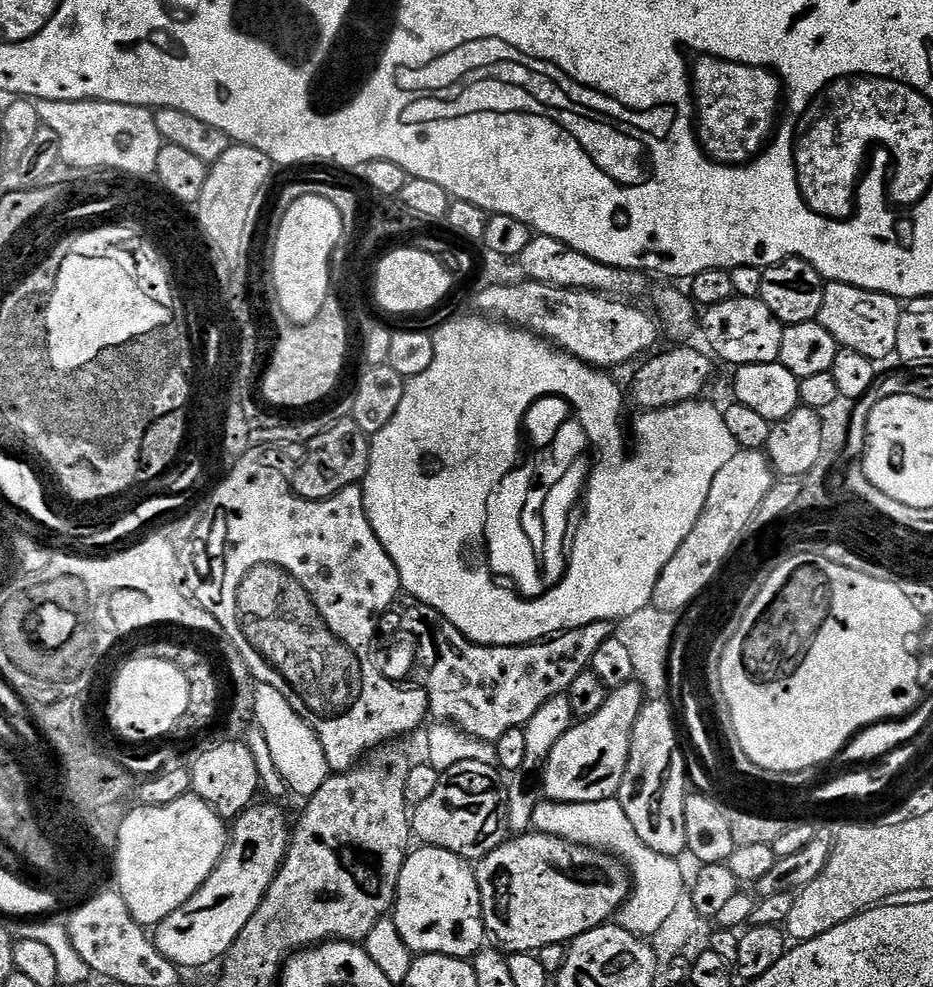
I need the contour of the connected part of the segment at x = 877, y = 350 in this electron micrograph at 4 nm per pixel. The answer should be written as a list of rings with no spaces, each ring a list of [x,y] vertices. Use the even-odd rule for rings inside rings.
[[[828,282],[824,285],[822,310],[818,322],[840,344],[841,348],[858,350],[858,354],[866,354],[874,362],[881,362],[887,356],[896,356],[898,342],[898,322],[902,304],[895,296],[887,296],[881,292],[871,292],[858,286]]]

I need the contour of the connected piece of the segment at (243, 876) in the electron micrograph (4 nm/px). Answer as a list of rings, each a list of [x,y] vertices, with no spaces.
[[[257,803],[236,817],[230,828],[228,849],[225,850],[216,869],[210,874],[210,878],[206,878],[204,885],[181,908],[171,912],[161,924],[155,925],[156,948],[172,964],[185,970],[185,968],[204,968],[207,964],[214,963],[216,959],[217,963],[227,956],[238,934],[242,934],[246,922],[250,922],[258,906],[262,906],[262,898],[266,898],[266,890],[270,890],[270,882],[278,874],[290,843],[290,820],[288,824],[287,814],[276,805],[279,803],[268,803],[272,804]]]

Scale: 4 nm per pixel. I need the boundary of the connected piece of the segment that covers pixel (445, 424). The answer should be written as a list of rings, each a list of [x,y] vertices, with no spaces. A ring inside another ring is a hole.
[[[471,314],[472,316],[460,316],[457,320],[448,320],[440,329],[435,329],[432,341],[434,342],[434,362],[430,362],[430,366],[426,370],[422,370],[422,374],[411,377],[405,383],[404,393],[402,394],[402,406],[398,406],[398,414],[394,414],[394,418],[390,418],[390,423],[386,426],[382,426],[382,430],[378,430],[370,440],[372,449],[370,450],[370,462],[368,463],[368,469],[364,475],[362,481],[362,487],[364,490],[364,509],[368,515],[368,521],[370,526],[374,530],[374,534],[378,538],[378,542],[382,542],[382,546],[386,550],[386,554],[394,562],[394,566],[398,570],[400,575],[400,586],[405,593],[409,592],[416,600],[421,600],[421,605],[424,608],[432,608],[442,618],[446,618],[451,624],[456,627],[459,632],[465,636],[466,639],[472,640],[475,644],[493,644],[494,646],[510,646],[511,644],[535,644],[537,642],[543,642],[559,633],[568,632],[572,628],[581,628],[586,626],[590,622],[602,622],[603,620],[610,620],[613,622],[624,621],[627,616],[638,613],[643,608],[649,607],[652,603],[652,595],[654,594],[654,586],[658,582],[658,578],[662,574],[662,570],[666,566],[666,562],[670,562],[670,558],[674,558],[674,554],[678,550],[678,546],[682,546],[682,542],[686,542],[686,534],[690,534],[690,530],[694,530],[694,526],[698,522],[698,518],[702,514],[702,510],[706,506],[706,498],[710,498],[710,484],[714,482],[714,477],[718,475],[718,470],[722,470],[722,466],[726,466],[726,462],[730,462],[730,458],[734,458],[734,454],[737,452],[736,443],[734,442],[734,434],[730,434],[730,429],[726,427],[726,418],[723,411],[718,407],[715,408],[712,404],[707,404],[707,399],[700,398],[695,400],[687,400],[681,404],[672,404],[669,408],[653,408],[651,410],[644,410],[639,413],[640,417],[636,420],[636,453],[633,454],[629,460],[624,460],[624,432],[620,429],[620,415],[624,412],[624,400],[626,404],[626,396],[620,393],[620,388],[616,385],[616,380],[607,371],[599,368],[594,368],[592,365],[582,362],[578,357],[570,355],[569,352],[564,351],[562,348],[556,347],[555,344],[547,341],[542,336],[536,335],[535,332],[529,332],[527,328],[518,328],[511,324],[506,324],[498,320],[493,320],[483,314]],[[544,392],[564,392],[564,396],[568,396],[571,400],[576,400],[576,408],[580,408],[580,416],[584,416],[584,424],[590,425],[595,428],[596,437],[600,443],[602,449],[602,463],[599,470],[596,472],[596,478],[592,479],[592,501],[590,501],[590,518],[585,523],[585,530],[581,531],[581,534],[575,539],[574,545],[576,546],[575,559],[572,564],[572,571],[567,579],[564,580],[564,585],[556,589],[556,592],[552,591],[552,595],[546,599],[539,601],[537,604],[520,604],[520,600],[516,600],[513,596],[508,596],[508,592],[500,592],[500,588],[496,588],[496,584],[492,584],[492,580],[488,580],[488,572],[484,572],[484,568],[480,568],[475,562],[469,562],[466,558],[466,554],[476,549],[477,546],[484,539],[484,527],[486,526],[486,498],[490,498],[490,490],[494,490],[494,486],[498,486],[498,482],[502,480],[504,471],[512,465],[512,456],[516,448],[516,424],[520,424],[520,412],[524,412],[524,408],[528,408],[528,404],[532,404],[532,400],[536,400],[536,396],[544,396]]]

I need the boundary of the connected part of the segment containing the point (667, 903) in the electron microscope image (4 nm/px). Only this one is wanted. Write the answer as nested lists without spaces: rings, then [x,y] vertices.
[[[541,799],[534,810],[532,828],[537,832],[568,840],[572,844],[595,848],[623,861],[630,873],[630,891],[627,900],[619,910],[618,923],[621,928],[626,929],[627,932],[633,932],[635,936],[652,938],[674,909],[681,907],[683,900],[680,899],[683,896],[685,899],[686,884],[684,888],[684,872],[680,869],[681,861],[650,850],[650,846],[646,846],[646,842],[642,842],[642,838],[638,838],[634,825],[630,823],[630,818],[626,818],[626,810],[622,810],[619,799],[599,800],[585,804],[559,804],[557,800]]]

